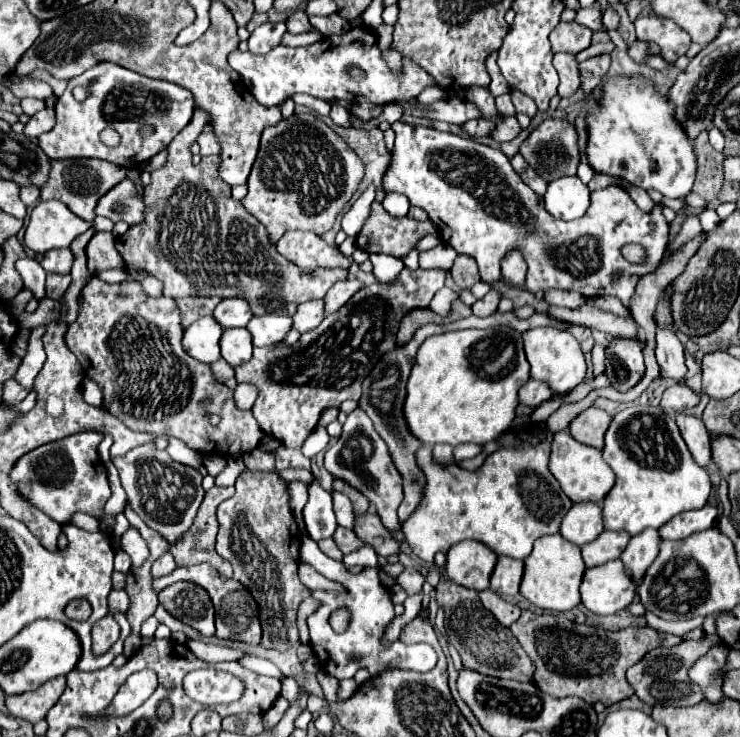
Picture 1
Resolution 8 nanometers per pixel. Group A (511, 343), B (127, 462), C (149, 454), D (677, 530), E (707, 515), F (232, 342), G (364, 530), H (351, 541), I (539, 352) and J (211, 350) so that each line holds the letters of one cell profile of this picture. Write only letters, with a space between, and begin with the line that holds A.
A
B C
D E
F
G
H
I
J

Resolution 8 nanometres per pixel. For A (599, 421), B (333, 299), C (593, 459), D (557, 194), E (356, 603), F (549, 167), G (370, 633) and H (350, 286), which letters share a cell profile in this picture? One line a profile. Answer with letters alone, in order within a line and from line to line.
A
B H
C
D
E G
F

